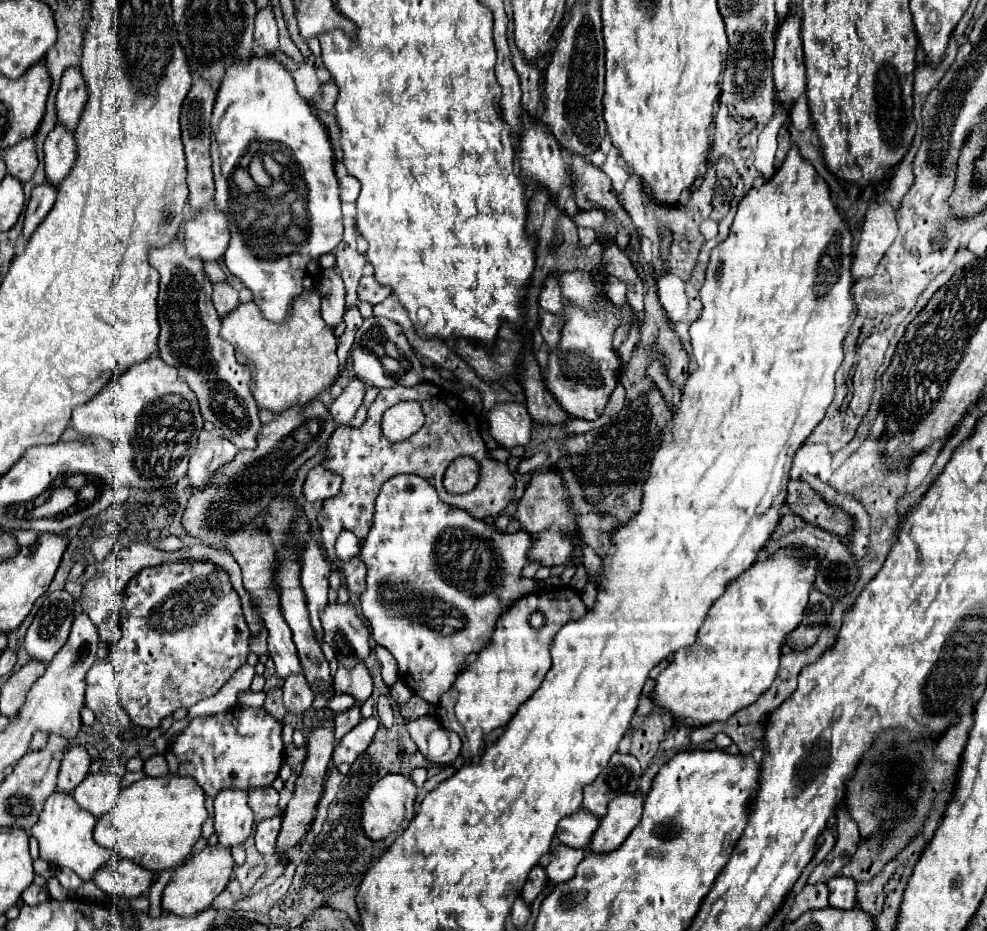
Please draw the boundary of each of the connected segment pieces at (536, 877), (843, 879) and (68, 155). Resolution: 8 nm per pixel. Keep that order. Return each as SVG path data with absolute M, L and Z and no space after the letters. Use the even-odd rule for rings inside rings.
M535 866L535 868L529 872L529 878L527 878L525 886L523 886L521 898L523 898L527 904L531 904L531 902L537 898L537 894L545 888L545 884L547 884L545 868L543 868L543 866Z
M835 876L827 882L829 886L829 906L831 908L843 908L851 910L857 906L855 892L857 892L857 882L847 878L847 876Z
M57 124L45 140L45 172L51 184L59 184L75 164L75 138L63 124Z

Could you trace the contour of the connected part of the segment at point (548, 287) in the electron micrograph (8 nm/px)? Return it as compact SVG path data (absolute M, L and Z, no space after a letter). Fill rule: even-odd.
M549 276L545 278L543 282L543 288L541 288L541 294L539 294L539 306L547 312L555 312L559 314L561 308L563 308L563 294L561 294L561 288L559 288L559 282L555 276Z

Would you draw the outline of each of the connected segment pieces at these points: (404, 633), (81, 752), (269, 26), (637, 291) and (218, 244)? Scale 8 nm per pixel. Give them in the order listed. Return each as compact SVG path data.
M399 474L383 484L375 504L375 522L361 546L361 558L367 564L367 590L361 594L361 610L371 626L373 640L395 656L401 682L417 696L429 704L437 704L453 686L467 656L481 652L481 648L489 644L503 606L539 588L537 580L521 578L529 546L531 536L527 538L523 530L501 534L493 526L467 516L467 512L451 508L439 500L437 490L417 474Z
M71 746L61 762L59 778L57 778L57 792L71 794L89 774L89 754L83 746Z
M265 6L261 10L257 10L255 16L255 44L261 48L267 48L273 54L273 48L277 46L277 24L275 24L275 16L273 16L273 6Z
M611 244L603 250L603 266L611 276L615 276L627 284L627 288L629 288L627 296L629 296L631 306L635 310L643 310L643 282L637 274L637 268L629 260L629 256L625 256L617 248L617 244Z
M215 204L193 214L193 218L185 224L185 246L189 256L219 260L229 246L229 238L227 216L217 210Z

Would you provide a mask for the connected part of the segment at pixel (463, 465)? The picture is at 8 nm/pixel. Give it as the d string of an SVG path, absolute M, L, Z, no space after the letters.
M457 458L451 462L451 466L445 472L445 490L453 494L465 494L475 488L479 480L479 464L469 458Z

